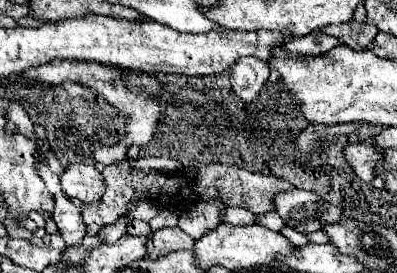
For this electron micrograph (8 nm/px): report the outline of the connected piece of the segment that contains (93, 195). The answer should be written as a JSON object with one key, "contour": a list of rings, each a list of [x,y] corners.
{"contour":[[[71,164],[61,174],[61,188],[69,198],[79,198],[83,202],[97,202],[103,196],[105,182],[101,174],[89,164]]]}

